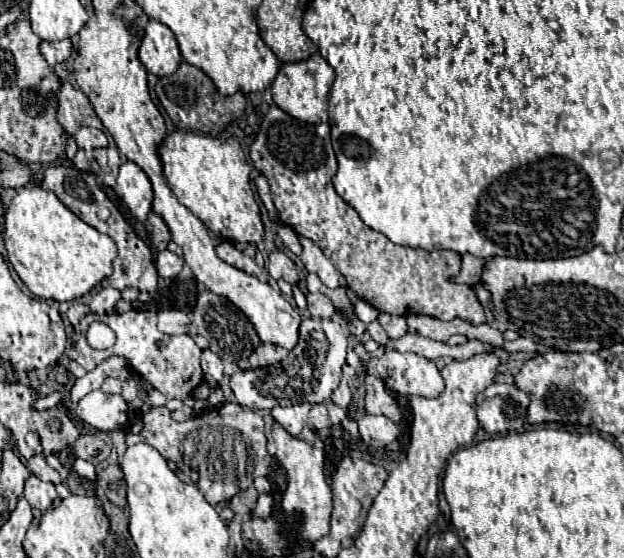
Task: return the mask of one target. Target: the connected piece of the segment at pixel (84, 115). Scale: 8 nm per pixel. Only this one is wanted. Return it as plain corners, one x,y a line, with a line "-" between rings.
62,82
62,88
58,92
58,122
64,128
66,136
74,136
76,130
82,126
104,130
86,94
72,88
72,84
68,82

